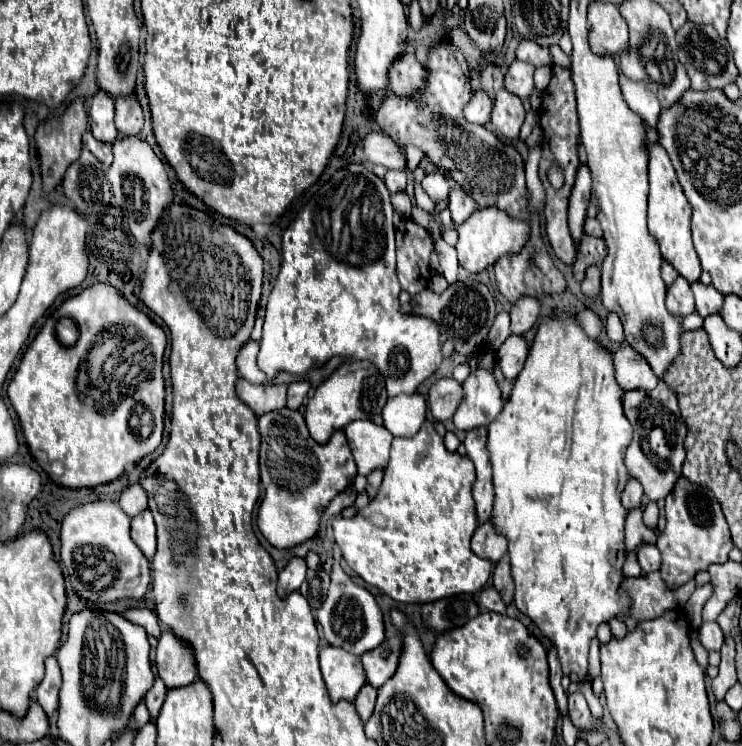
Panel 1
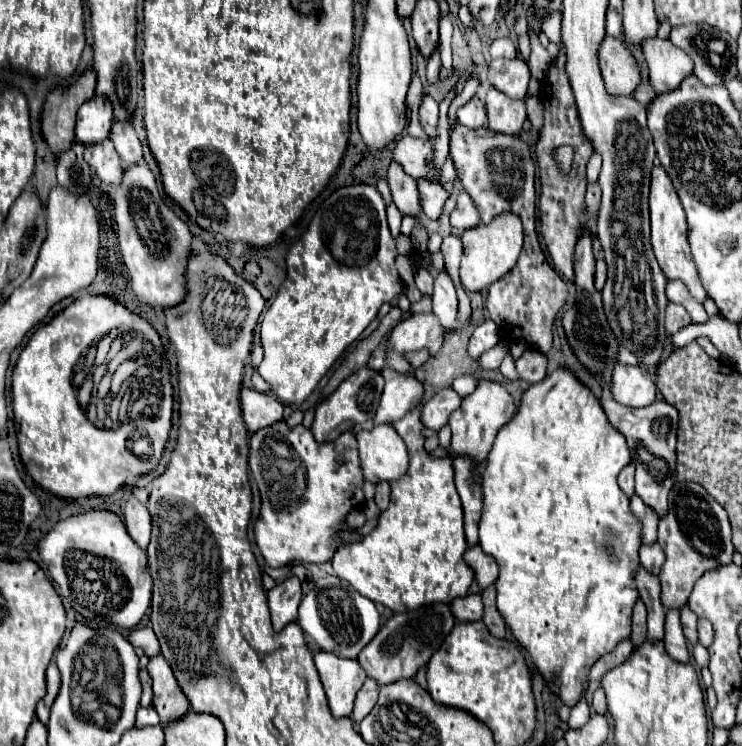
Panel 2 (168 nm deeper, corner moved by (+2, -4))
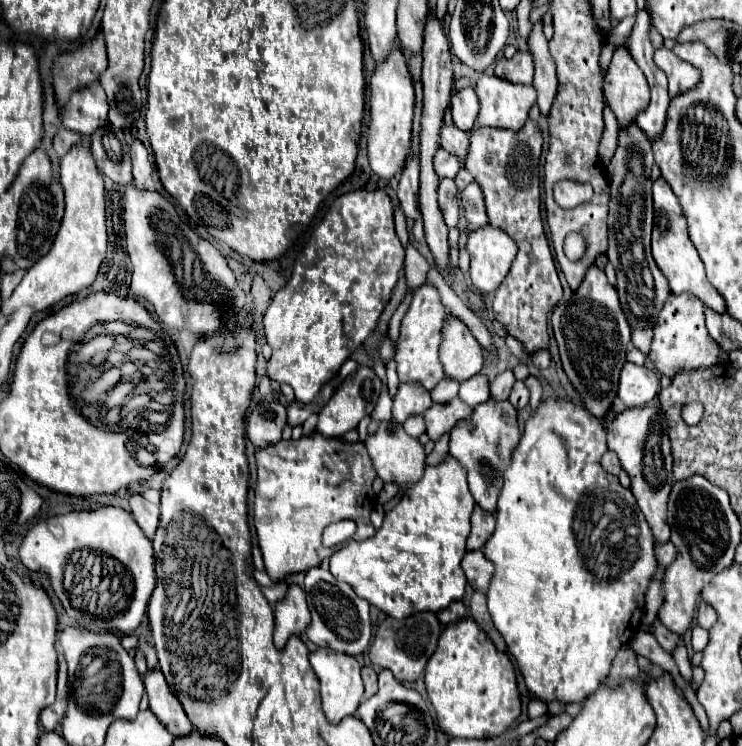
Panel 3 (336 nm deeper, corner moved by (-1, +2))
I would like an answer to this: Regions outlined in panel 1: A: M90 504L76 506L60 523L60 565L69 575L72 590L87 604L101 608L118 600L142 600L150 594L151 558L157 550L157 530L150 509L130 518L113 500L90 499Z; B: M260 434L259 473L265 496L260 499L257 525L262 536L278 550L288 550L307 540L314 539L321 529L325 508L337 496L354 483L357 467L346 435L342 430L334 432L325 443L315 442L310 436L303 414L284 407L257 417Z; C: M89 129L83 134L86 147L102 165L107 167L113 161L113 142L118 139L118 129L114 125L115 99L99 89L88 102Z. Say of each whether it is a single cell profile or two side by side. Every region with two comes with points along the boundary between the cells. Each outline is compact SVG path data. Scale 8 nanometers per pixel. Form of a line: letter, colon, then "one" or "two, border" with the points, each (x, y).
A: two, border (131, 518), (129, 525), (130, 537), (149, 560)
B: one
C: two, border (89, 128), (95, 139), (112, 143)

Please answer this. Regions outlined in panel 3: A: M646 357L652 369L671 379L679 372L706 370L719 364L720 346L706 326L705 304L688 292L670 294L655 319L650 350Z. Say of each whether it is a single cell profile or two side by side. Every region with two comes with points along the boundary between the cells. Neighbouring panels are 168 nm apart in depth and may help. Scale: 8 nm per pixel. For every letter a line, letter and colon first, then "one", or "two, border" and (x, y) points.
A: one

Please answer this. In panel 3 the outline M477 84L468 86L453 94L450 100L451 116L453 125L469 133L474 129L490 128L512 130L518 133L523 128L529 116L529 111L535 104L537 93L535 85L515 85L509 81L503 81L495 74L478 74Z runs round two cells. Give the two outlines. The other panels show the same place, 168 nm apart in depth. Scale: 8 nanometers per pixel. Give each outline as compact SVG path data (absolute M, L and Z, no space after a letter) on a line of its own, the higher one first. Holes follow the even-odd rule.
M478 74L479 80L473 87L476 97L479 97L479 112L476 114L476 129L504 129L512 130L512 133L518 133L518 130L523 128L525 121L529 116L529 111L535 104L537 93L535 85L515 85L509 81L503 81L495 74Z
M468 86L453 94L450 100L453 125L469 133L476 129L476 114L479 112L479 97L476 97L475 89Z

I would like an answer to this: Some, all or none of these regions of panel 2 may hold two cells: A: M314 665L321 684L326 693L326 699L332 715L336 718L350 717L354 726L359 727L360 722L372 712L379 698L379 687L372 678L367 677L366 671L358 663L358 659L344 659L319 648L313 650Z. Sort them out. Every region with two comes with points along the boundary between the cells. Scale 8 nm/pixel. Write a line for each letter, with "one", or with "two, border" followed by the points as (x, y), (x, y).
A: two, border (366, 676), (363, 684), (356, 692), (350, 716)

